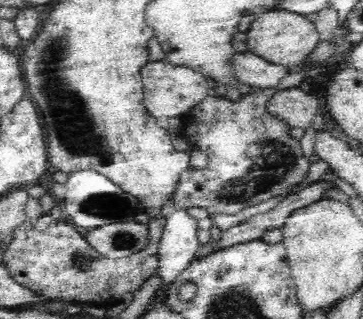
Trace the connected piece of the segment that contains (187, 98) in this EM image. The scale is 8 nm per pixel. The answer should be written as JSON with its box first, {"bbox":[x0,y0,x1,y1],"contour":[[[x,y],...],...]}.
{"bbox":[141,60,213,118],"contour":[[[168,60],[148,62],[141,70],[143,103],[150,115],[156,118],[182,116],[197,106],[208,95],[213,82],[193,67],[175,65]]]}

